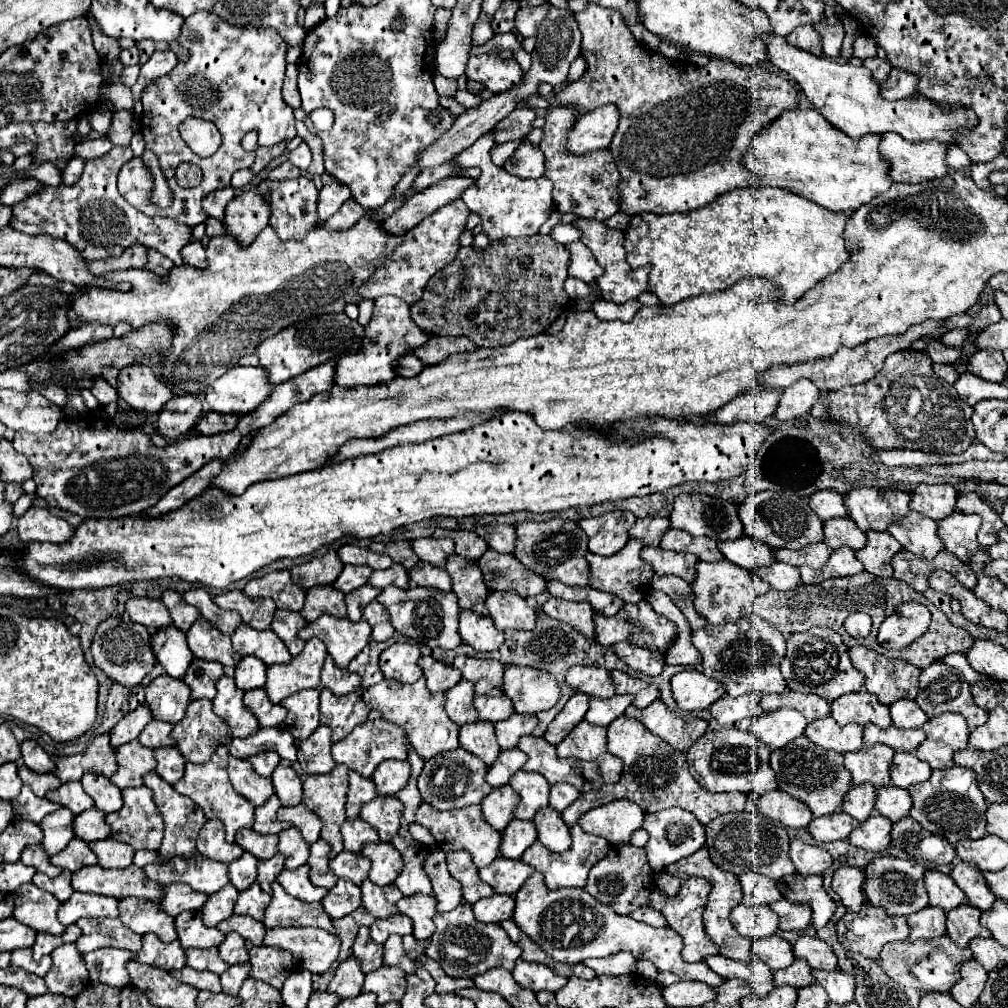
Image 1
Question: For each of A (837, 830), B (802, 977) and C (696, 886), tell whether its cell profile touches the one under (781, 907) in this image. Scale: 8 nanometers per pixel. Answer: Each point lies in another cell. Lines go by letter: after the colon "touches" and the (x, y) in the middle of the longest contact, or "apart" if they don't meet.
A: apart
B: apart
C: apart

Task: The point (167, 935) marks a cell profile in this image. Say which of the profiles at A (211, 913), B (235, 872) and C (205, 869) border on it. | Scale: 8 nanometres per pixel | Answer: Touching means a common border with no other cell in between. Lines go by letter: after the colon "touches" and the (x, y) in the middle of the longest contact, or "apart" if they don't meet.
A: apart
B: apart
C: apart

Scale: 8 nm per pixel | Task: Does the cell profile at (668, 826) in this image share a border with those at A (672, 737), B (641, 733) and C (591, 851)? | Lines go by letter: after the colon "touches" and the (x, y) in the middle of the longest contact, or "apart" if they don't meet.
A: apart
B: touches (682, 809)
C: apart

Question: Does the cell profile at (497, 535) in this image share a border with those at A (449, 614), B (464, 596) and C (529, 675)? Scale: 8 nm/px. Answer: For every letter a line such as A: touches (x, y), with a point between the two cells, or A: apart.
A: apart
B: apart
C: apart

